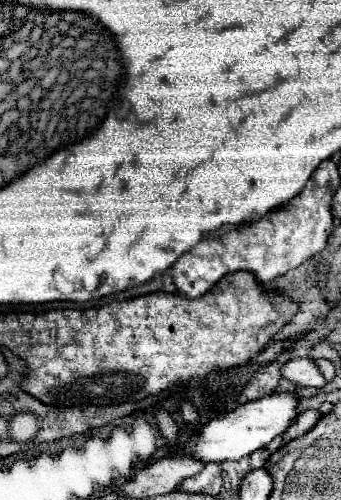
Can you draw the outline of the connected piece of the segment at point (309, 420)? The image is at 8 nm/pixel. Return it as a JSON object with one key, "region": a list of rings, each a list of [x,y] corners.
{"region":[[[306,410],[298,416],[298,420],[288,428],[288,432],[284,434],[284,442],[290,442],[294,438],[298,438],[300,434],[306,434],[308,430],[312,430],[312,426],[318,422],[320,412],[318,410]]]}

